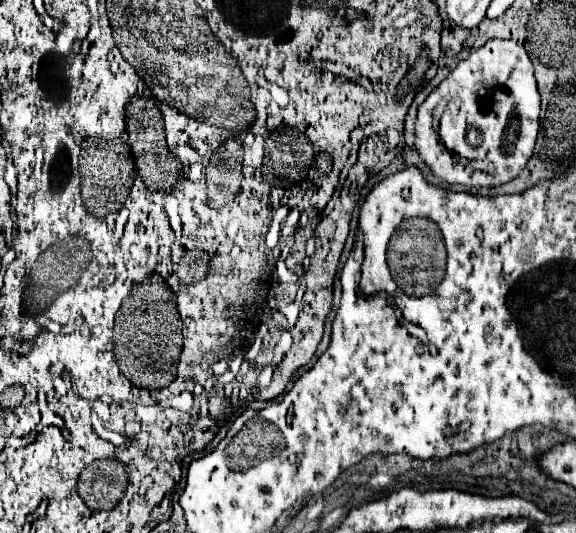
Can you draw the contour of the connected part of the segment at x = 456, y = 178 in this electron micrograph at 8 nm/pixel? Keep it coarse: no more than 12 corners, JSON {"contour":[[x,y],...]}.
{"contour":[[491,39],[431,91],[417,151],[445,183],[515,179],[539,133],[527,51]]}

